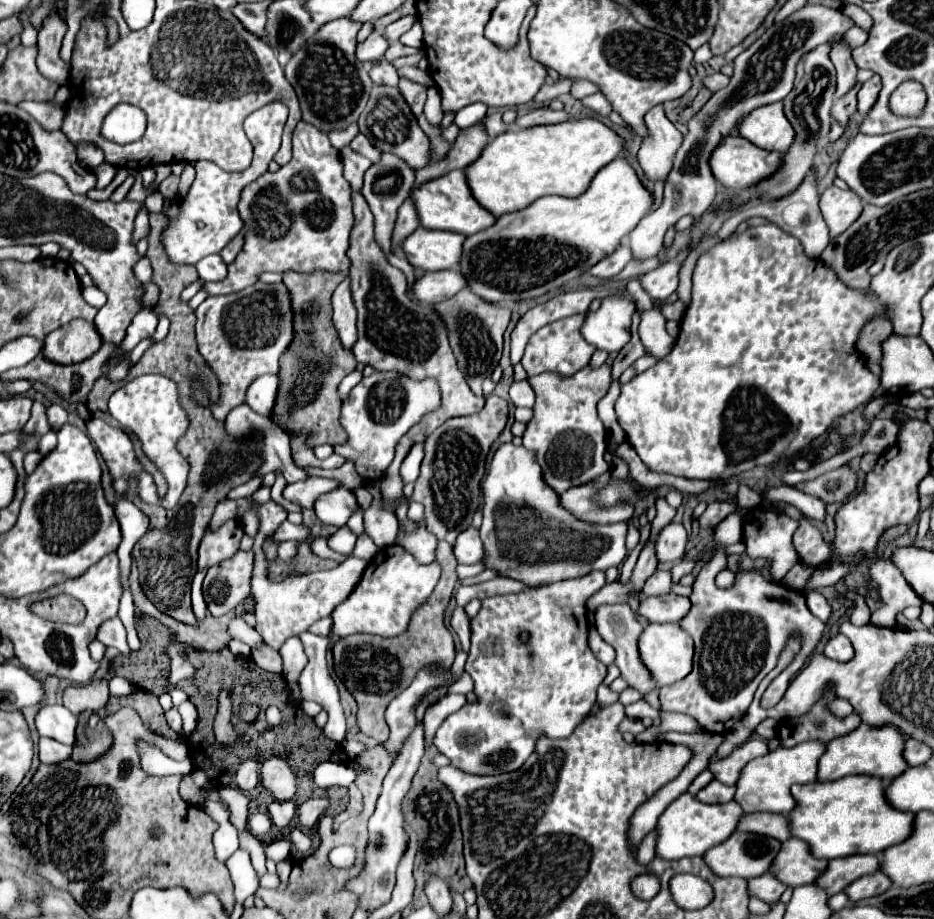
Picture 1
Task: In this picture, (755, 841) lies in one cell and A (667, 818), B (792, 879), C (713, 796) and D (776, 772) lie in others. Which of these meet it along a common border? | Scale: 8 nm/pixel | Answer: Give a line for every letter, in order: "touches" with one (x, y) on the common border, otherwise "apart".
A: touches (719, 843)
B: touches (774, 856)
C: apart
D: apart

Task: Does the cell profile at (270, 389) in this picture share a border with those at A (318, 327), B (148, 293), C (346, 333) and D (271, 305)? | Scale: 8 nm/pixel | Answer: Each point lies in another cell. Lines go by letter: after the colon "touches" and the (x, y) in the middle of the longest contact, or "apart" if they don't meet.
A: touches (276, 398)
B: apart
C: apart
D: touches (255, 379)

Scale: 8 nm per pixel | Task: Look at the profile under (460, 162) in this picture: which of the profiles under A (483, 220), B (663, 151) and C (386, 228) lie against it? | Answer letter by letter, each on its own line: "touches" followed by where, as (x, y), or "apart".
A: touches (438, 176)
B: apart
C: touches (415, 179)

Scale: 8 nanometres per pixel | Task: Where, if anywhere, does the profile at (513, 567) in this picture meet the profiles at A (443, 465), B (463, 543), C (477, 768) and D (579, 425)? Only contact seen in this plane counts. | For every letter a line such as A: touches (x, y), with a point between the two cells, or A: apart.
A: touches (482, 488)
B: touches (483, 545)
C: touches (574, 576)
D: touches (541, 469)

